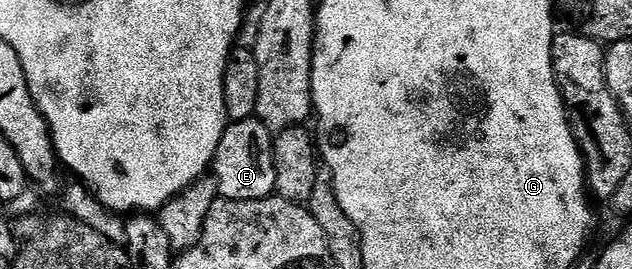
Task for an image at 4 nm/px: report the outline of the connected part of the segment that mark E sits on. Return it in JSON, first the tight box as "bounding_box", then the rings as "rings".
{"bounding_box":[213,119,275,199],"rings":[[[252,119],[228,124],[215,152],[213,176],[219,184],[220,197],[225,199],[265,199],[275,193],[275,142],[263,121]]]}

